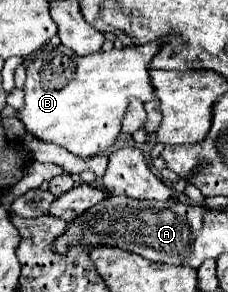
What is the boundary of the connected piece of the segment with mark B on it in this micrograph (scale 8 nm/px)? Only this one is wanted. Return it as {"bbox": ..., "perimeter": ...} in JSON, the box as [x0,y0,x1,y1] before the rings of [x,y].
{"bbox":[19,42,159,156],"perimeter":[[[149,42],[141,46],[127,46],[121,50],[97,50],[95,54],[79,56],[71,50],[61,46],[41,48],[27,64],[27,82],[25,82],[25,104],[19,108],[19,120],[23,122],[25,130],[45,142],[55,142],[65,146],[69,152],[77,156],[93,156],[105,152],[113,146],[115,138],[121,132],[123,116],[129,108],[133,98],[141,102],[157,100],[155,88],[149,76],[149,62],[159,54],[159,42]]]}

